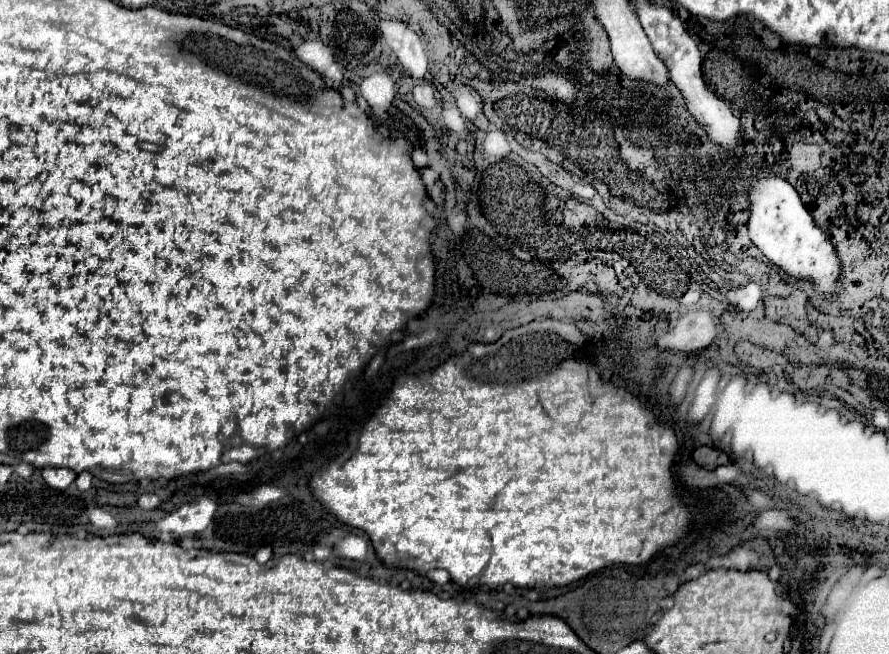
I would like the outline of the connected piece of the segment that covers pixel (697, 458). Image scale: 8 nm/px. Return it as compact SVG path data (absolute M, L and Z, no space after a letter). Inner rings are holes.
M699 447L693 451L693 461L705 469L715 469L719 465L727 465L731 463L731 459L727 457L725 451L717 449L717 447Z

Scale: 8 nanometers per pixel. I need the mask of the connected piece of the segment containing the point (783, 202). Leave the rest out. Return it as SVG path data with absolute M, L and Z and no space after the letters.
M759 171L759 183L751 185L751 217L747 223L751 241L759 247L759 251L779 265L791 277L811 277L811 281L827 295L837 293L837 277L839 277L839 257L831 247L827 235L813 223L813 217L803 207L799 193L775 173Z

